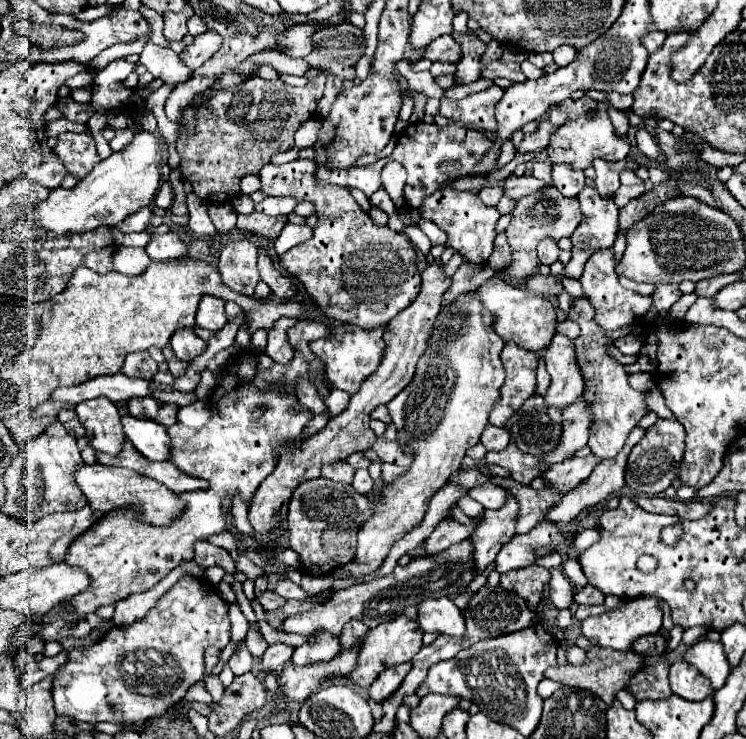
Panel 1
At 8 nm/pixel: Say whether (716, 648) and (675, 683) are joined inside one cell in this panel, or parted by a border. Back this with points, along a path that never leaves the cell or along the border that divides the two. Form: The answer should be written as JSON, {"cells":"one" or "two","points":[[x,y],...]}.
{"cells":"two","points":[[685,660],[688,664],[695,666],[700,671],[700,674],[710,681],[711,687],[715,691]]}

